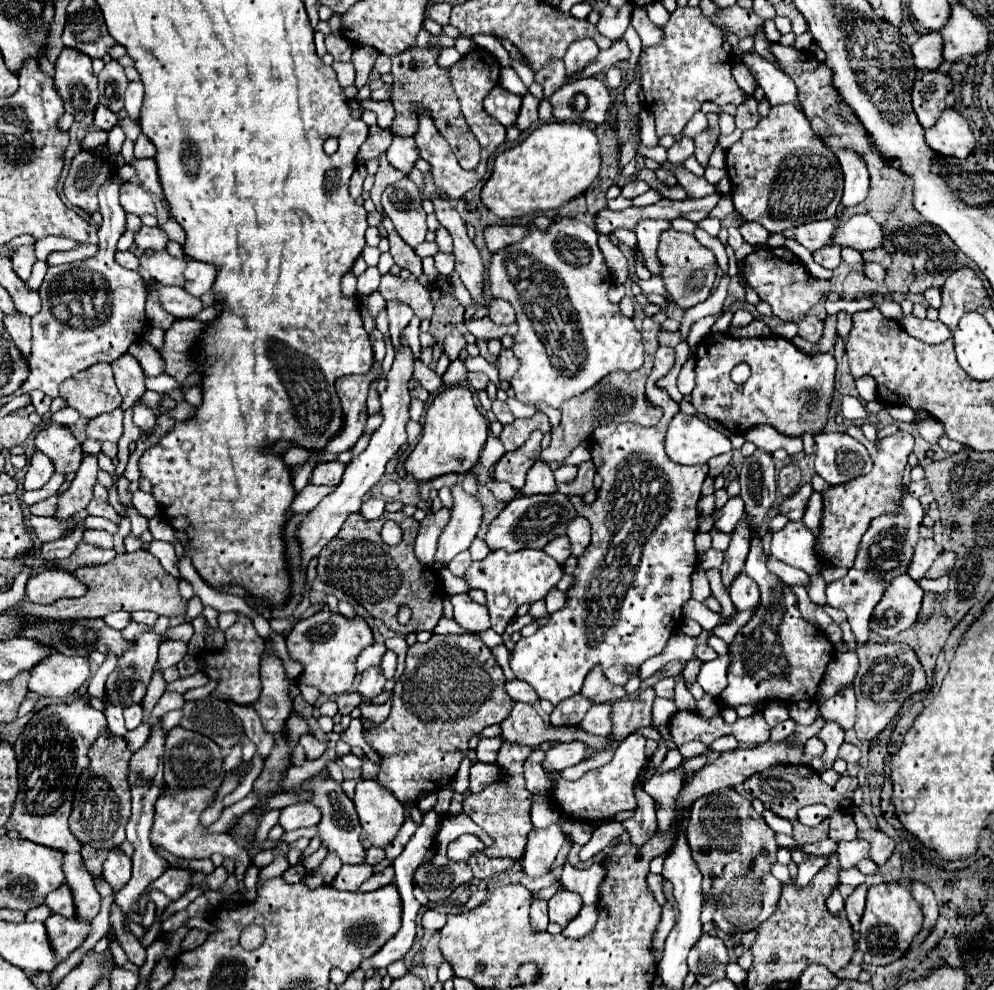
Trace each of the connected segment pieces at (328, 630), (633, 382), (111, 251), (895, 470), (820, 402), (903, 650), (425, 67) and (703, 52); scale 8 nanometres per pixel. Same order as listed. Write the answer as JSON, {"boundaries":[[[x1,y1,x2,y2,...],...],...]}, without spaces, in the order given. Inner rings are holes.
{"boundaries":[[[323,610,295,624,291,634,287,636,287,650,289,650,289,656,301,662,305,668,299,678,299,684,315,686,325,696,337,696,351,690,357,674,357,666,355,666,357,656,363,648,371,646,373,642,375,642,373,632,359,614,355,614,349,620,339,612]],[[645,318,643,320,643,330,641,330,641,336,643,336,643,346,645,346,645,364,635,370,635,372,611,372,609,376,605,376,603,380,599,380,597,386,585,390,581,396,573,398,573,400,567,400,563,406,561,406,561,422,559,426,555,426,551,430,551,446,547,450,541,452,541,458,547,460,547,462,553,462,553,460,565,460,573,448,577,448,583,440,585,440,585,432,593,432,601,418,603,418,603,424,609,424,609,422,635,422,635,424,641,424,641,426,653,426,661,420,663,412,661,408,657,408,655,404,649,404,649,400,645,400,645,382,649,378,649,372,653,368,653,358,655,358,655,350,657,350,657,334,661,332,661,326,653,322,653,318]],[[113,176,109,184,101,186,99,196,99,210,103,214,103,224,99,228,99,250,93,258,83,262,71,262,63,266,49,266,47,276,39,288,41,296,41,312,31,318,33,326,33,352,29,362,29,378,21,386,23,392,31,390,43,390,47,396,57,398,59,384,77,372,97,364,97,362,113,362,119,356,127,352,127,348,135,342,135,336,141,336,143,328,147,326,145,320,145,300,147,300,147,288,143,284,143,278,135,270,125,270,115,262,117,252,117,240,125,232,125,210,119,204,119,176]],[[849,426,847,434,859,440,871,454,873,470,867,476,849,480,839,486,829,486,823,496,823,518,817,536,817,556,833,566,851,568,853,560,859,552,859,544,863,534,867,532,873,518,881,514,893,514,899,511,902,498,902,478,908,457,914,448,914,437,909,432,899,430,897,434,887,436,883,440,869,442,859,426]],[[707,334,697,348,697,366,695,366,695,390,691,404,695,410,707,418,721,422,729,432,741,434,751,426,769,424,777,432,785,436,801,436,805,432,819,434,827,424,829,402,833,394,835,382,835,358,827,354,807,356,793,342,779,336,763,336,763,338,733,338,723,334],[747,362,751,366,751,378,745,384,735,384,729,376,733,366]],[[863,644,857,648,859,672,855,678,857,722,855,732,859,740,873,740,895,718,901,704,915,692,923,690,927,680,915,652,903,644]],[[441,46,430,49,415,47,413,50,407,50,405,54,397,54,391,58,391,74,393,74,391,102,395,108,391,132,397,132,397,136,413,136,413,132,417,132,417,116,413,116,411,104,421,104,421,108,425,108,425,112,429,112,429,116,433,116,437,130,441,132,441,136,447,140,447,144,455,152,459,164,463,168,477,168,481,148,479,148,473,132,465,124,465,118,461,116,461,106,457,102,457,94,453,92,453,86,449,86,449,68,441,68,437,64,439,54,441,54]],[[699,6,677,8,661,30,663,40,655,46,643,48,639,60,645,108,655,116,657,138,663,138,665,134,681,134,691,116,701,110,703,102,739,106,747,100,747,94,733,78,733,58,723,50,721,30,703,16]]]}

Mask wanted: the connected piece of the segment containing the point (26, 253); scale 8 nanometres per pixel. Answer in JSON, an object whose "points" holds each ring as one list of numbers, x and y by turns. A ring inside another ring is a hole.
{"points":[[19,246,11,260,13,260,13,268,15,268,17,276,23,282,27,282,29,276,31,276,31,268,33,268,33,264,37,260,35,258,35,252,33,252,33,246]]}

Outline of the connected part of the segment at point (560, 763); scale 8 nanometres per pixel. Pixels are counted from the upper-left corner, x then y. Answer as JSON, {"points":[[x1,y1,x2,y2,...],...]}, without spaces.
{"points":[[569,742,569,744,557,744,551,750,545,752,543,758,543,770,563,770,569,766,575,766,583,760,587,746,583,742]]}

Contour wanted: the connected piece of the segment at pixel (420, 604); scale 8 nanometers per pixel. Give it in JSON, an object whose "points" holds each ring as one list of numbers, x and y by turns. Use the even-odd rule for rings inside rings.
{"points":[[383,512,383,516,377,520,367,520,361,514,351,514,341,526,339,534,321,550,317,574,323,582,333,584,355,598,369,614,373,614,373,618,383,620,385,626,393,632,433,632,439,618,443,616,443,598,437,596,441,582,437,572,421,564,413,552,417,528,419,522,405,516,403,512],[387,520,397,522,403,530,403,540,397,546,389,546,381,540,379,532],[403,604,411,608,411,620,407,624,397,622,397,612]]}

